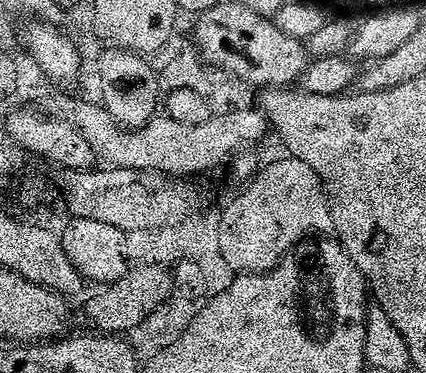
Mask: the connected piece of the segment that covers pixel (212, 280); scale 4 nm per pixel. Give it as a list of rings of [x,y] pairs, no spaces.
[[[218,215],[203,216],[190,219],[188,222],[167,229],[146,230],[130,235],[128,256],[130,263],[151,264],[154,262],[168,263],[176,261],[179,257],[191,258],[202,267],[205,273],[208,295],[219,295],[231,286],[237,277],[237,272],[231,268],[224,259],[220,248],[219,228],[221,220]]]

